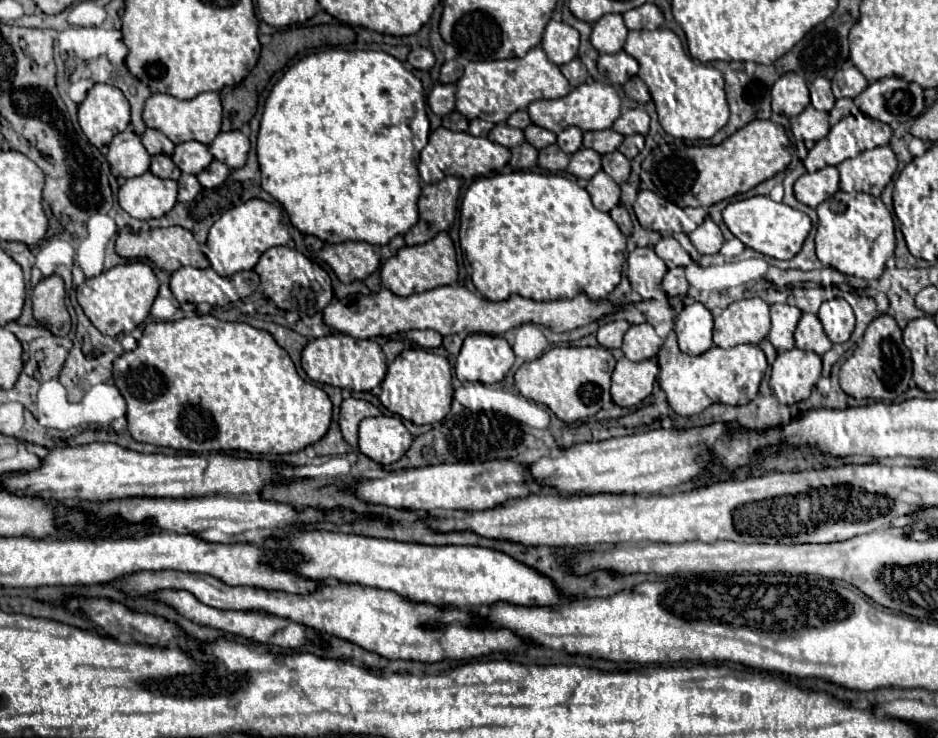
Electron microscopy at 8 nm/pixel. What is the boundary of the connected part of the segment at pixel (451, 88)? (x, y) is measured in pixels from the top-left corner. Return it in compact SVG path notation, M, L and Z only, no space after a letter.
M437 84L429 98L427 98L429 108L437 116L445 116L455 110L455 84Z

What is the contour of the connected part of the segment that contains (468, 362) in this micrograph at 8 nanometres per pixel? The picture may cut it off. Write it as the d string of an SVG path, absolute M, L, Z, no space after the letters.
M471 334L465 338L457 356L455 376L461 382L495 384L505 378L513 360L513 350L503 336Z

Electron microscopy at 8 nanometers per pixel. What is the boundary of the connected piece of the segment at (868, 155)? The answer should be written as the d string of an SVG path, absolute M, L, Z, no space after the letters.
M881 146L865 150L859 156L841 162L837 170L841 174L843 192L857 190L879 196L897 170L897 158L891 146Z

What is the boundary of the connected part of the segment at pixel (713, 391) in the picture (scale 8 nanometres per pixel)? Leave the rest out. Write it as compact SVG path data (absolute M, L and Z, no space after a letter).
M671 330L665 338L665 344L659 350L659 386L665 390L669 406L679 416L701 414L711 404L749 404L757 392L761 378L769 364L763 350L757 344L739 344L729 350L711 346L699 356L683 354L677 346L675 332Z

